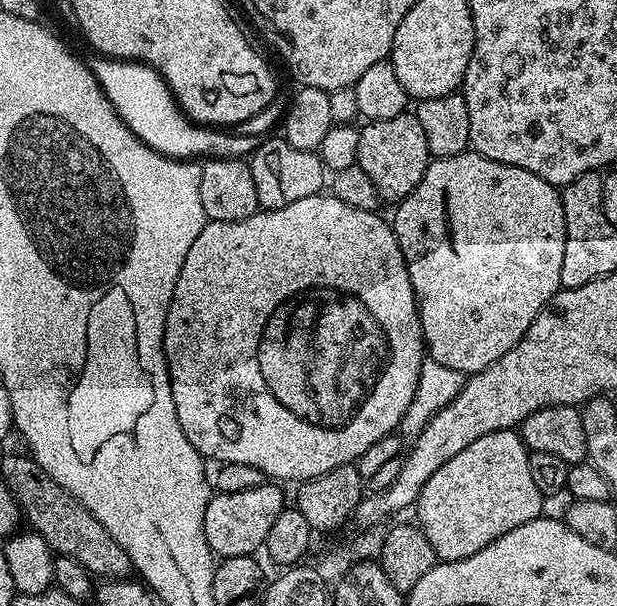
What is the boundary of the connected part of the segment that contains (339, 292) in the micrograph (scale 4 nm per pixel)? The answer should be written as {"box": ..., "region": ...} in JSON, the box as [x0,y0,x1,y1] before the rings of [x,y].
{"box":[163,193,425,481],"region":[[[320,193],[313,197],[305,197],[305,201],[293,201],[293,205],[285,205],[281,209],[272,211],[260,209],[253,217],[245,217],[245,221],[208,221],[201,229],[201,233],[197,233],[197,241],[193,241],[189,253],[185,253],[185,265],[181,265],[181,273],[177,277],[177,285],[173,289],[173,297],[165,317],[163,352],[167,358],[167,372],[171,378],[173,409],[177,409],[177,421],[181,421],[181,429],[185,437],[189,437],[193,449],[197,449],[197,453],[201,453],[204,460],[219,459],[220,464],[253,465],[253,469],[261,469],[264,477],[271,481],[316,479],[341,465],[355,463],[361,457],[361,453],[369,449],[369,445],[381,441],[381,437],[392,434],[398,428],[401,417],[405,417],[405,409],[409,409],[409,401],[413,401],[413,393],[417,393],[417,377],[421,373],[421,365],[425,358],[425,344],[419,320],[419,307],[415,304],[415,290],[409,281],[409,273],[401,249],[397,245],[395,228],[388,220],[386,223],[381,216],[382,214],[373,211],[353,209],[353,205],[345,205],[345,201],[335,198],[330,193]]]}

